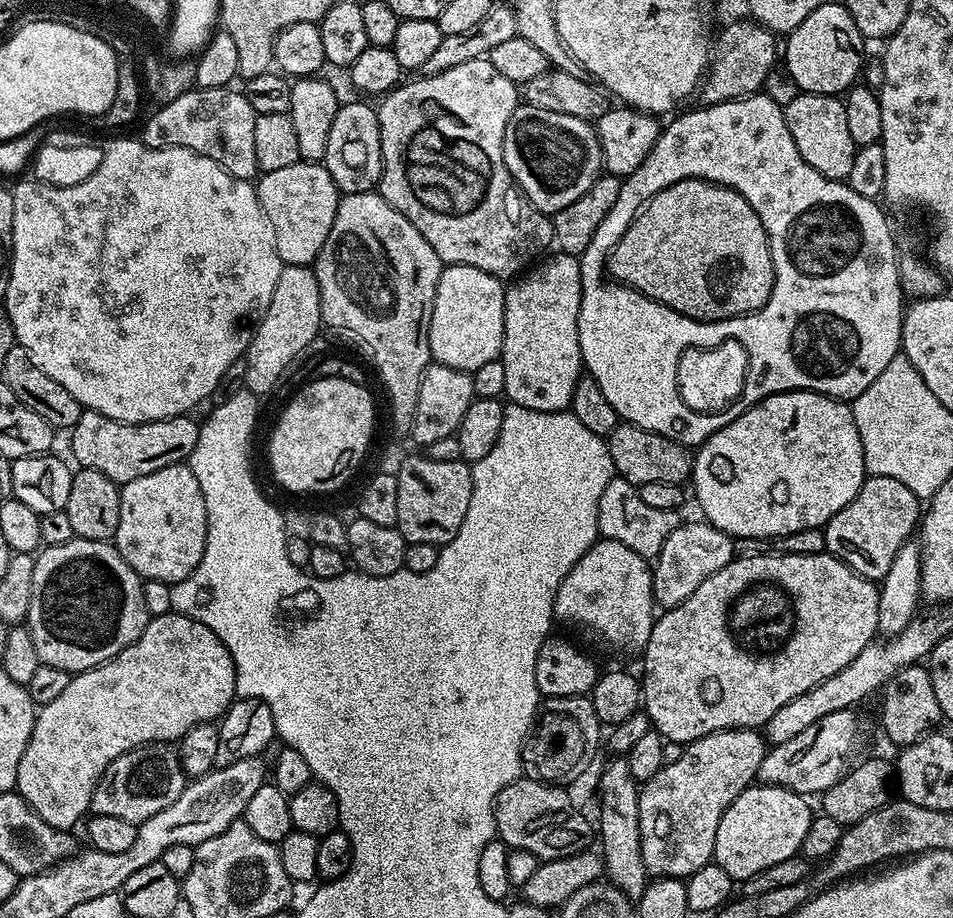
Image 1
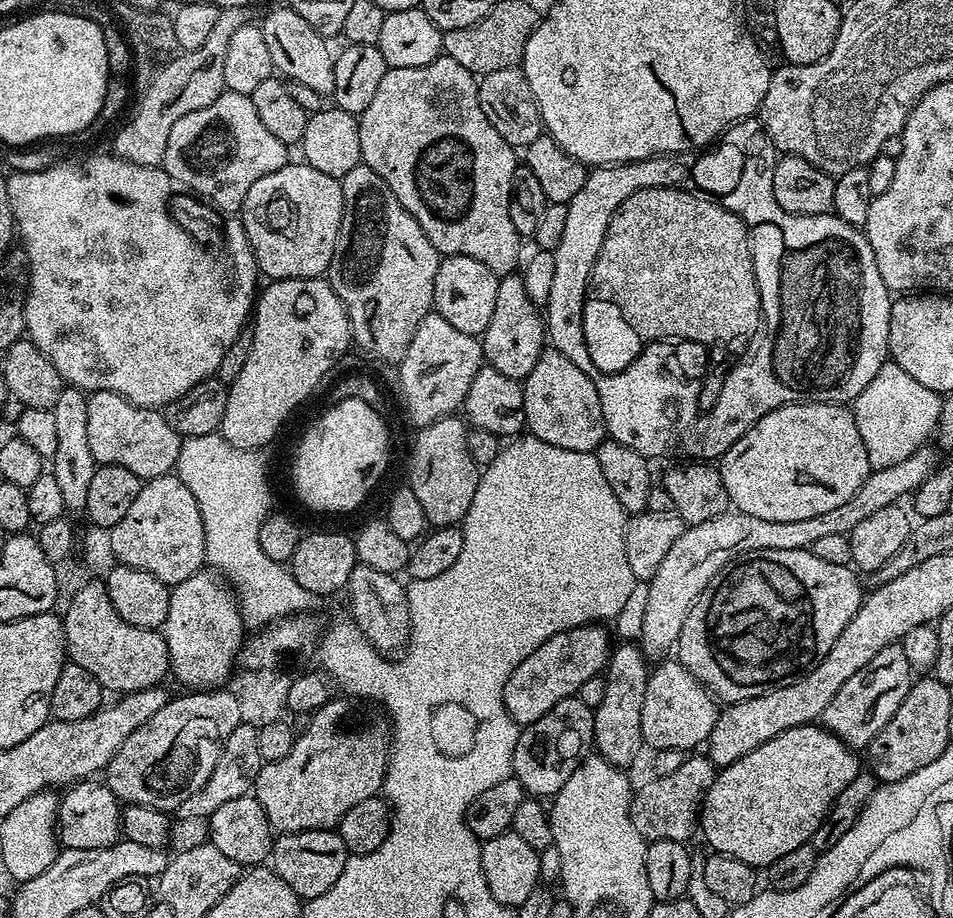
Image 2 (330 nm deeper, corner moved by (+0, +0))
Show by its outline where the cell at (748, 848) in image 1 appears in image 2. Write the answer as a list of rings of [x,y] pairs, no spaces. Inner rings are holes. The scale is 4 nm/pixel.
[[[819,723],[786,730],[770,738],[770,742],[750,750],[750,754],[738,758],[738,762],[725,764],[717,771],[704,796],[704,807],[700,809],[699,831],[704,831],[713,853],[738,858],[738,862],[746,862],[757,870],[767,869],[768,865],[778,862],[778,858],[790,854],[790,850],[798,850],[798,846],[811,841],[834,798],[838,798],[861,772],[862,760],[856,756],[859,755],[853,749]]]

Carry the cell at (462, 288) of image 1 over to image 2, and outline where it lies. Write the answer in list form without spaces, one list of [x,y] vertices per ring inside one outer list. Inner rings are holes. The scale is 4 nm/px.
[[[445,256],[434,274],[434,298],[432,306],[439,316],[446,318],[450,326],[462,330],[462,334],[479,337],[490,326],[494,314],[494,302],[498,299],[500,281],[478,258]]]

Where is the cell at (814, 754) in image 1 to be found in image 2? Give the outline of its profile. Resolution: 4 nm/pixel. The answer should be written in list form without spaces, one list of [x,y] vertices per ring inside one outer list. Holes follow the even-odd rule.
[[[895,643],[884,647],[870,662],[866,662],[866,666],[862,666],[862,670],[858,670],[858,674],[849,678],[846,686],[842,686],[834,698],[830,698],[830,706],[826,706],[822,717],[823,727],[849,748],[867,749],[878,730],[882,730],[894,716],[913,682],[914,673],[906,659],[903,645]]]

